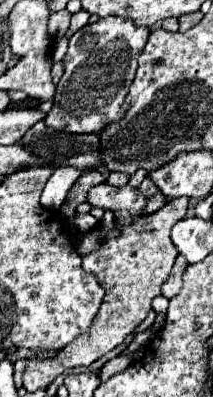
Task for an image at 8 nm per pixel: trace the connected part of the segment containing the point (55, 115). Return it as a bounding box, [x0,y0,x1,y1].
[45,16,149,132]

